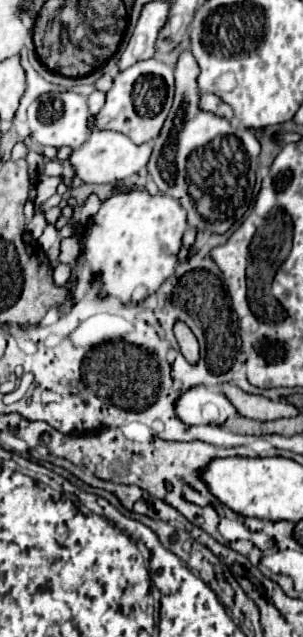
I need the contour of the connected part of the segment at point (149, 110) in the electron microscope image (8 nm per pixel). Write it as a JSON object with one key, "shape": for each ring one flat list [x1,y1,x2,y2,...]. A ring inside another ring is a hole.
{"shape":[[154,58,136,62,114,78,112,90,106,94,104,108,96,114,94,126,98,130,114,130,126,134,134,144,144,144,160,134,160,128,170,112,174,96,172,68]]}

